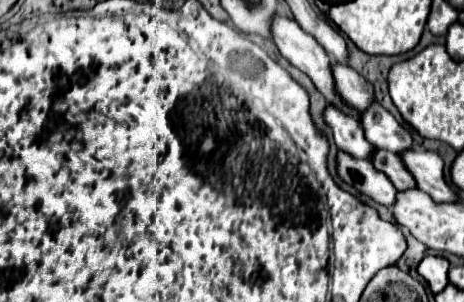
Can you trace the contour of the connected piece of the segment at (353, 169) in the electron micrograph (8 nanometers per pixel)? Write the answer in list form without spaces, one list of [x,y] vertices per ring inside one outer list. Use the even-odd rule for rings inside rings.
[[[338,153],[338,173],[348,183],[354,185],[364,195],[372,197],[376,203],[392,207],[396,203],[396,187],[378,171],[370,161],[354,159],[346,153]]]

